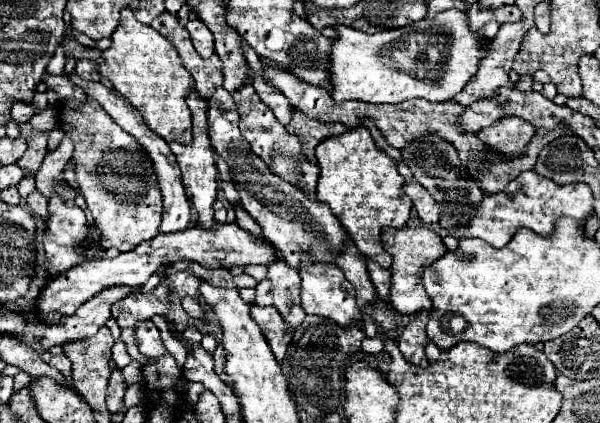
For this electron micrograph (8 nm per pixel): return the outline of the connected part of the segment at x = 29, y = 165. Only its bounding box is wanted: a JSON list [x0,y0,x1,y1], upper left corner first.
[18,135,48,175]

